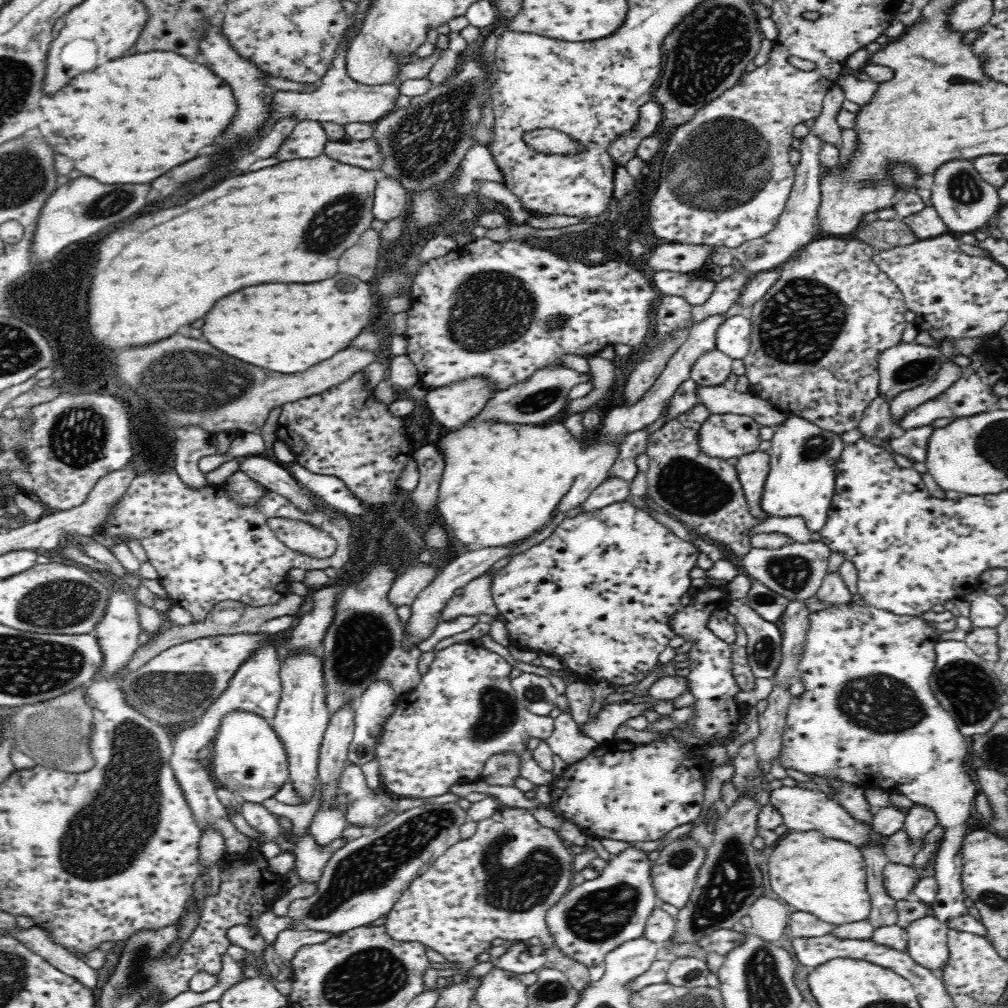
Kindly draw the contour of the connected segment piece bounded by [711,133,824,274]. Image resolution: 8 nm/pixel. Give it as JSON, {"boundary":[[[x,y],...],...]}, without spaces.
{"boundary":[[[810,133],[801,140],[801,163],[794,168],[796,181],[788,200],[786,208],[778,220],[778,226],[764,238],[746,242],[735,249],[719,247],[713,250],[711,260],[719,267],[730,266],[734,260],[741,262],[748,273],[756,274],[760,271],[779,269],[790,257],[796,254],[803,246],[815,240],[817,236],[818,208],[822,202],[820,185],[821,175],[824,173],[820,164],[820,148],[823,140]]]}

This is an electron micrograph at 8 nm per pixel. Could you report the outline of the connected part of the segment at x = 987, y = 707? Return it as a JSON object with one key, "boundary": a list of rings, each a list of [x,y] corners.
{"boundary":[[[937,639],[934,645],[936,666],[929,686],[940,704],[952,715],[960,732],[966,736],[980,736],[1000,720],[1000,706],[1005,701],[1005,688],[994,673],[993,662],[984,662],[961,640]]]}

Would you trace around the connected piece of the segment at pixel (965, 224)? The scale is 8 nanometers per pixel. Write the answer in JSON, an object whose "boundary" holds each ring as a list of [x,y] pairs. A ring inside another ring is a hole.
{"boundary":[[[958,158],[947,160],[934,174],[931,201],[940,218],[948,225],[951,234],[975,233],[990,222],[990,218],[1004,205],[1000,202],[997,188],[983,181],[973,161]]]}

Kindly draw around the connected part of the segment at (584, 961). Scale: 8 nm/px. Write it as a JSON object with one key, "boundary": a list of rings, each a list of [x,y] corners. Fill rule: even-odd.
{"boundary":[[[630,847],[613,856],[598,878],[568,889],[545,917],[552,935],[552,947],[582,966],[594,968],[603,965],[610,951],[624,942],[643,936],[648,917],[656,908],[657,895],[651,880],[652,865],[646,859],[646,854]]]}

